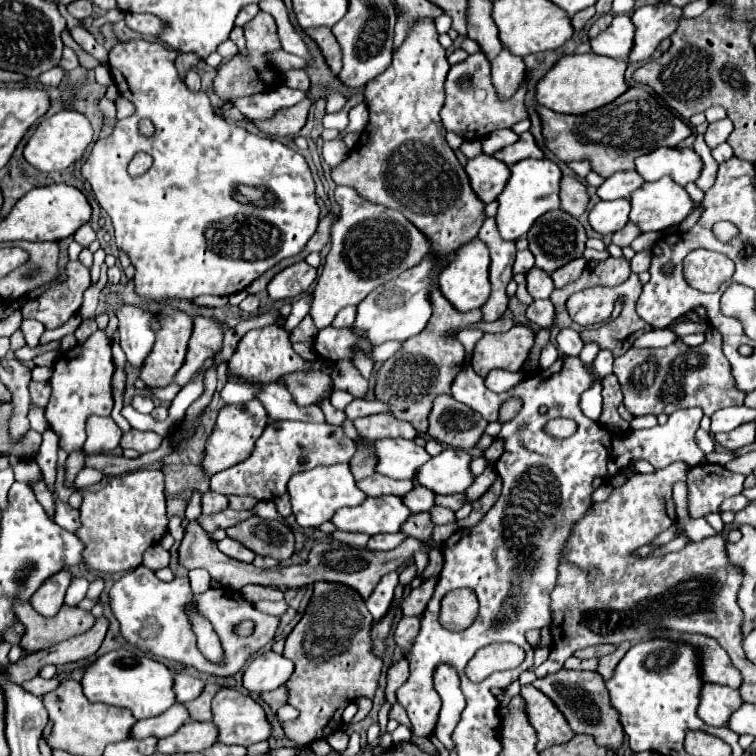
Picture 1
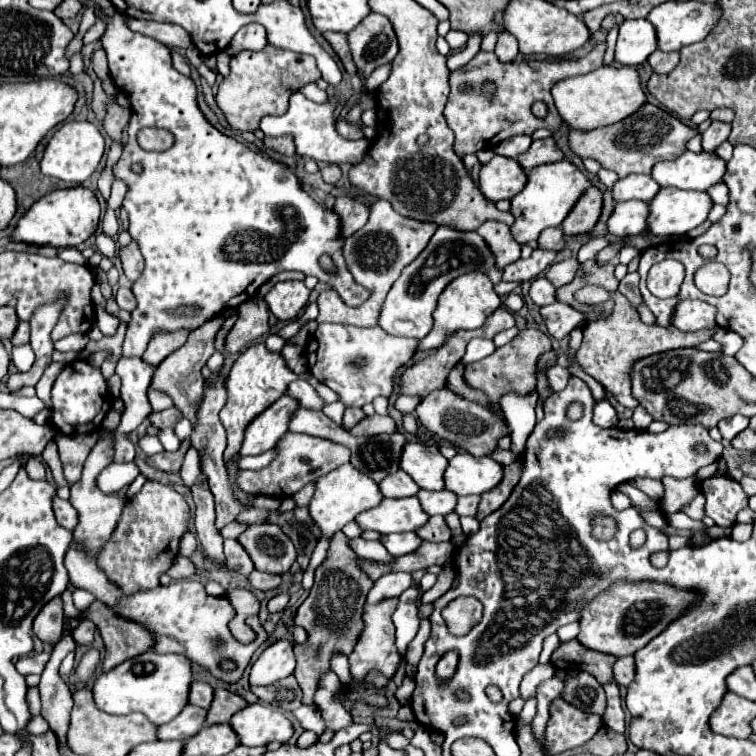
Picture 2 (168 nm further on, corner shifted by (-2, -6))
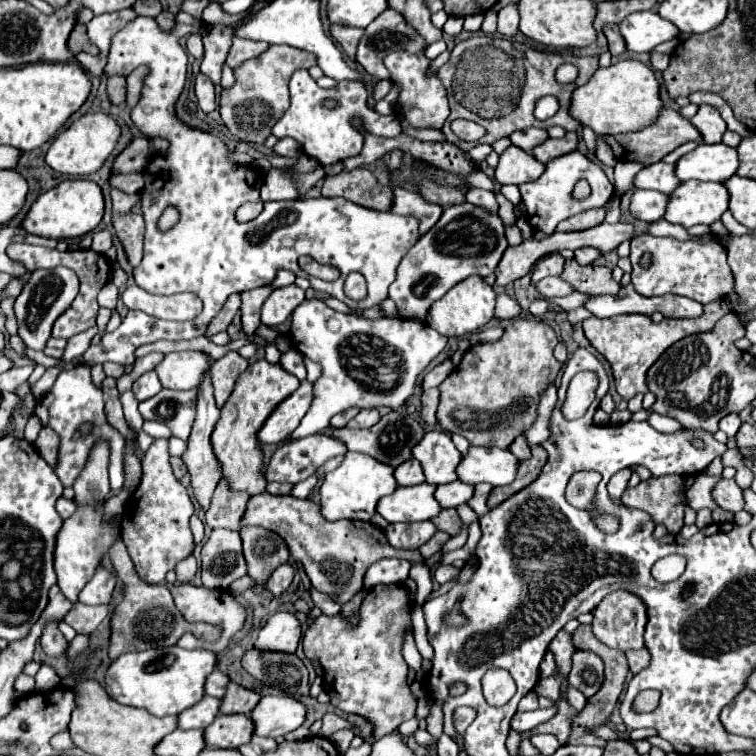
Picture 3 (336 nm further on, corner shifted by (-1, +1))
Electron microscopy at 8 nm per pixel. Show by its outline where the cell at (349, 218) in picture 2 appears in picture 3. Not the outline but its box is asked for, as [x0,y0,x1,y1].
[321,169,393,211]

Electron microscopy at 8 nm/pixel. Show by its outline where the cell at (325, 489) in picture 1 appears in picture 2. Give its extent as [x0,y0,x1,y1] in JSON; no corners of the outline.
[302,464,384,590]

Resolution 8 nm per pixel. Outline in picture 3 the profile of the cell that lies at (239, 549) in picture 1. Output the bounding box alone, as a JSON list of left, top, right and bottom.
[201,529,247,589]

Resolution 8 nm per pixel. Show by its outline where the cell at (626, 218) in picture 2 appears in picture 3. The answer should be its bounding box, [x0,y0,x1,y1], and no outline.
[629,189,667,223]

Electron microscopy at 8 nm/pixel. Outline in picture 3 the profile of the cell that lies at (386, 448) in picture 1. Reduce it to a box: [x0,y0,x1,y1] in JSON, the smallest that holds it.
[413,431,461,485]

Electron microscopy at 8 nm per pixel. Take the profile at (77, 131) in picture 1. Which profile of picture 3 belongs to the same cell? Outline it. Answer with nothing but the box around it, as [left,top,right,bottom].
[45,113,119,175]

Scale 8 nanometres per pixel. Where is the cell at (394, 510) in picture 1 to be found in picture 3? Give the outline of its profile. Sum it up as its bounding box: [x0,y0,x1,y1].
[377,483,441,523]

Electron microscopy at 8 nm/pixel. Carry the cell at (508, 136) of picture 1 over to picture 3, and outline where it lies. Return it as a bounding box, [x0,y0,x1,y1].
[509,127,549,151]

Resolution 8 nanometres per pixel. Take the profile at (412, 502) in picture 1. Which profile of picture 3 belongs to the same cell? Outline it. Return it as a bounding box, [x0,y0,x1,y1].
[435,481,473,507]

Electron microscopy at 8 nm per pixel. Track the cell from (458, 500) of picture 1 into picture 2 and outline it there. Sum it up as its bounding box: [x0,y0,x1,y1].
[456,496,480,516]

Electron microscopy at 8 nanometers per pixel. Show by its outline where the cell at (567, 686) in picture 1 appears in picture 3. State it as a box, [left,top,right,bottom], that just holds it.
[569,651,603,699]

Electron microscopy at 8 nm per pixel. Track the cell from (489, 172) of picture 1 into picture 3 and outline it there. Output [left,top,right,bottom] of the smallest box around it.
[495,145,545,185]

